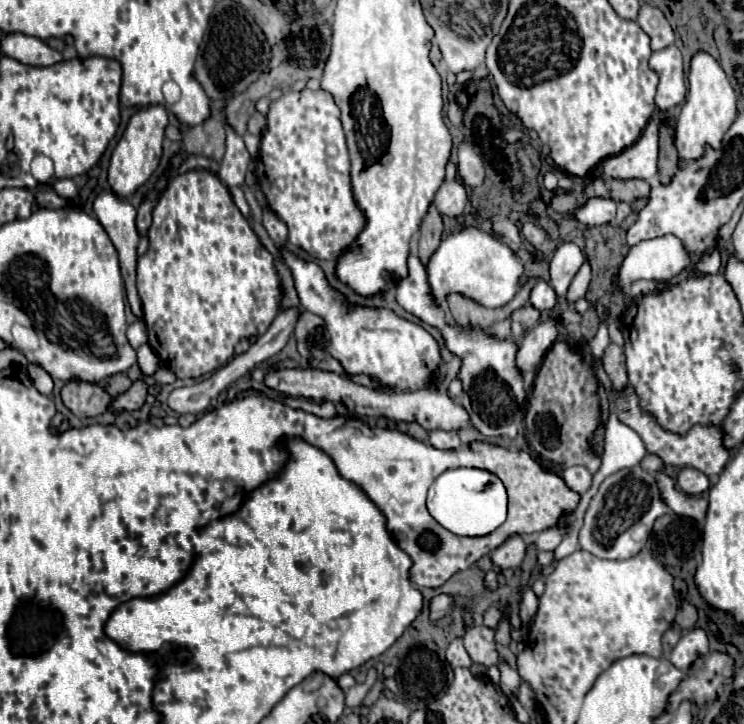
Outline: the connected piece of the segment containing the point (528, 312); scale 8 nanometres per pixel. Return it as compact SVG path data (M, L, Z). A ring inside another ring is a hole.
M529 304L515 310L511 314L511 330L513 330L513 338L519 340L521 336L525 336L527 330L531 330L535 324L539 322L539 310L531 308Z

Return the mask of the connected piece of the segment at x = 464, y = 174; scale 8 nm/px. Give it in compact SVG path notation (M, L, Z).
M463 142L459 146L459 162L457 162L457 172L463 180L465 186L475 188L483 184L485 178L485 160L479 154L479 150L475 148L473 142Z

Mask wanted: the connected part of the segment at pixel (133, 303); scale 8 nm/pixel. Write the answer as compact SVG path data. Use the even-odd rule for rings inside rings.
M111 190L99 194L95 198L95 204L93 204L93 210L101 222L101 226L107 230L113 246L117 248L119 252L119 262L121 262L121 274L123 274L123 280L125 280L125 290L127 290L127 300L129 300L129 306L131 306L131 312L141 318L143 316L143 308L141 308L141 300L139 300L139 294L137 294L137 288L135 288L135 268L137 268L137 244L139 244L139 232L137 232L137 226L135 226L135 216L137 216L137 210L127 202L127 200L121 200L117 198Z

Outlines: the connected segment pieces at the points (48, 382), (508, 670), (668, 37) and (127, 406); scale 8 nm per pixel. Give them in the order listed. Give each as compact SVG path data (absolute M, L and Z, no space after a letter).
M29 364L27 370L29 370L29 376L31 376L35 388L41 394L51 394L51 390L53 390L53 378L41 366L35 366L35 364Z
M499 662L499 672L501 672L501 680L499 680L499 686L501 690L511 698L511 696L517 696L519 694L519 684L521 684L521 678L517 674L517 670L513 670L507 662Z
M641 2L637 24L651 38L651 48L653 50L667 48L675 40L675 32L671 28L671 24L667 22L667 18L663 16L663 12L659 8L647 4L647 2Z
M137 380L137 382L133 382L133 386L125 394L121 394L113 400L113 408L117 412L121 412L121 410L127 410L127 412L139 410L145 402L145 396L147 396L147 386L145 386L143 380Z

